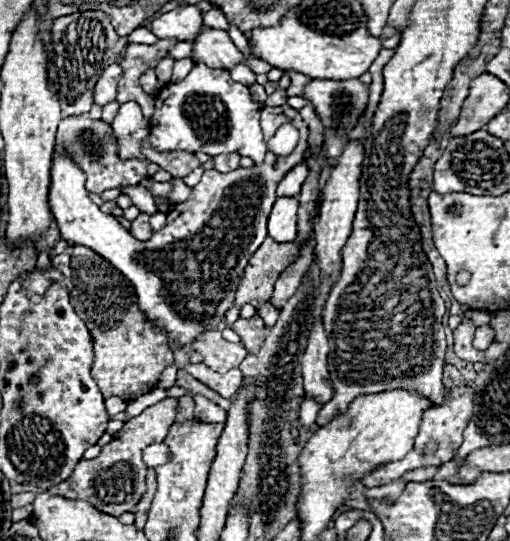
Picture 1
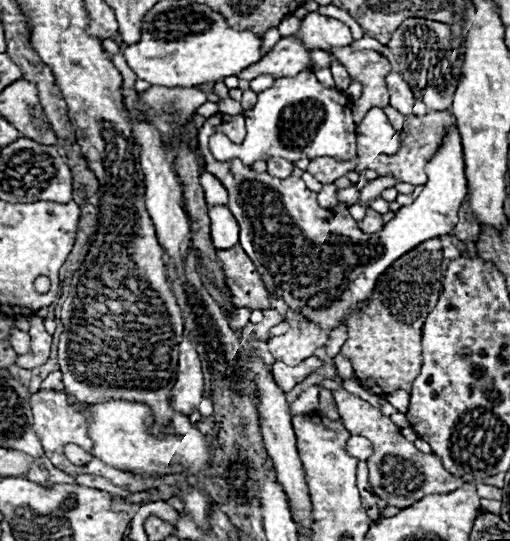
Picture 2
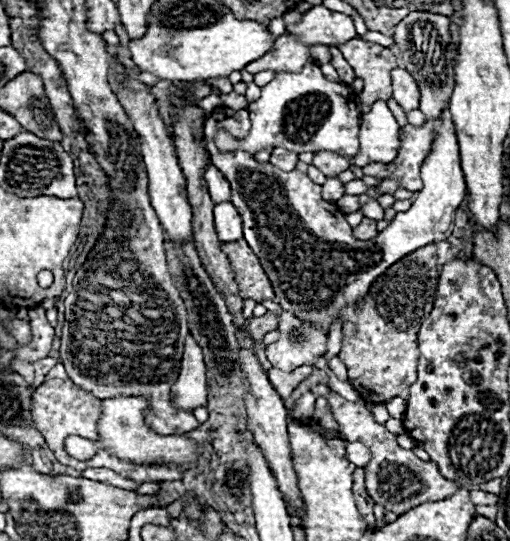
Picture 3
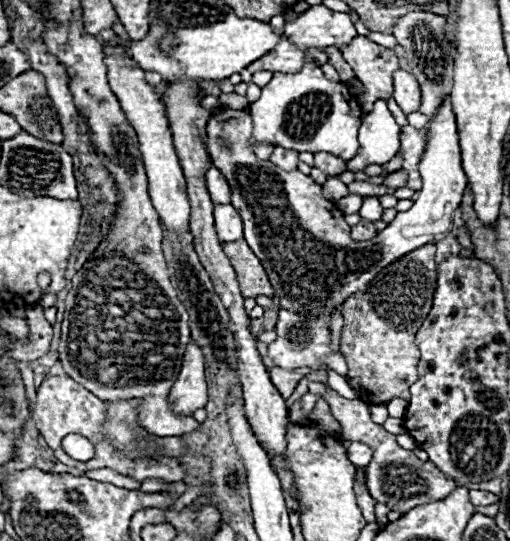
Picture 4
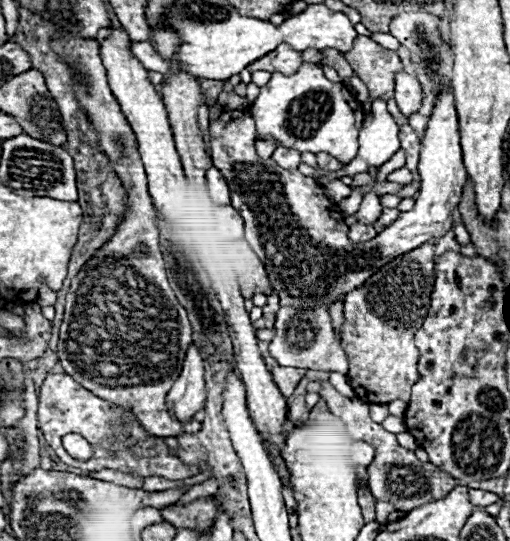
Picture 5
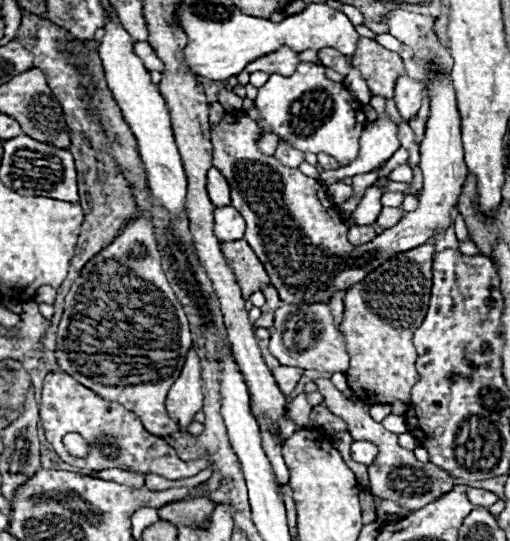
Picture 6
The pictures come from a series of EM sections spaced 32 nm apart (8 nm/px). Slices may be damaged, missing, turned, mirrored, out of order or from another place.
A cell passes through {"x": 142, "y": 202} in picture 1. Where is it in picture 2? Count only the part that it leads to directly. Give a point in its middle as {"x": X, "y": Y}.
{"x": 374, "y": 189}

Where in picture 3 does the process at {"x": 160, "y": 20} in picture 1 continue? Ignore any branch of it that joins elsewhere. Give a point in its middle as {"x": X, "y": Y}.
{"x": 320, "y": 26}

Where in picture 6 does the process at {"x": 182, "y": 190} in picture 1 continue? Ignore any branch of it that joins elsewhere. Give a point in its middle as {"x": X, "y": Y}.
{"x": 338, "y": 193}

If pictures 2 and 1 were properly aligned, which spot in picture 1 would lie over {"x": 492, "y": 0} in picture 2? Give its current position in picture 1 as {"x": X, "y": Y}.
{"x": 21, "y": 7}

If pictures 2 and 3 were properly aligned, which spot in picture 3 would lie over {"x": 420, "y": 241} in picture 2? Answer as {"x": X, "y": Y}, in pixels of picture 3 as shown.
{"x": 416, "y": 248}

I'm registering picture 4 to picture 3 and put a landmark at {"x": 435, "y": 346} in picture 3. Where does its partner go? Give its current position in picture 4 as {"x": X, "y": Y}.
{"x": 435, "y": 346}

